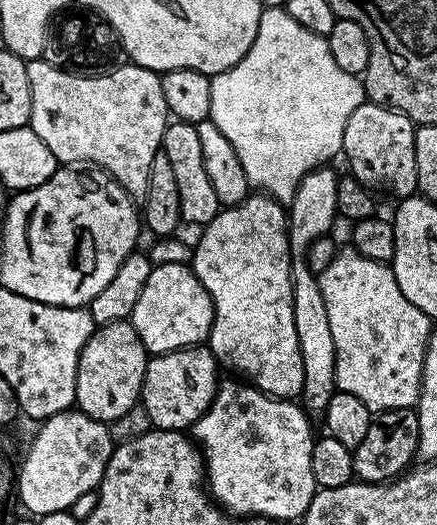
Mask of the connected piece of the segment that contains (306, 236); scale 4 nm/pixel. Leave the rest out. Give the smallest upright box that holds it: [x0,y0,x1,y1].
[287,167,338,418]

